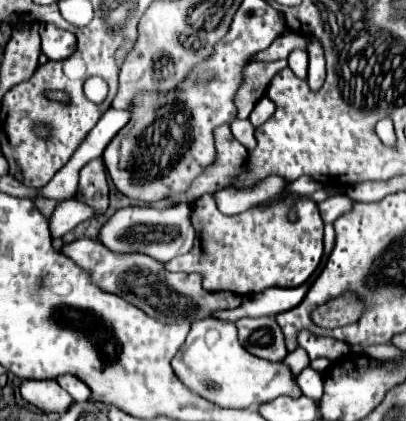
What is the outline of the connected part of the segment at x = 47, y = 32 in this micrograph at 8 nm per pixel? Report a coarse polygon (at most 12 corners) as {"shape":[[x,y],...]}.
{"shape":[[40,25],[42,53],[64,61],[76,37],[56,25]]}

